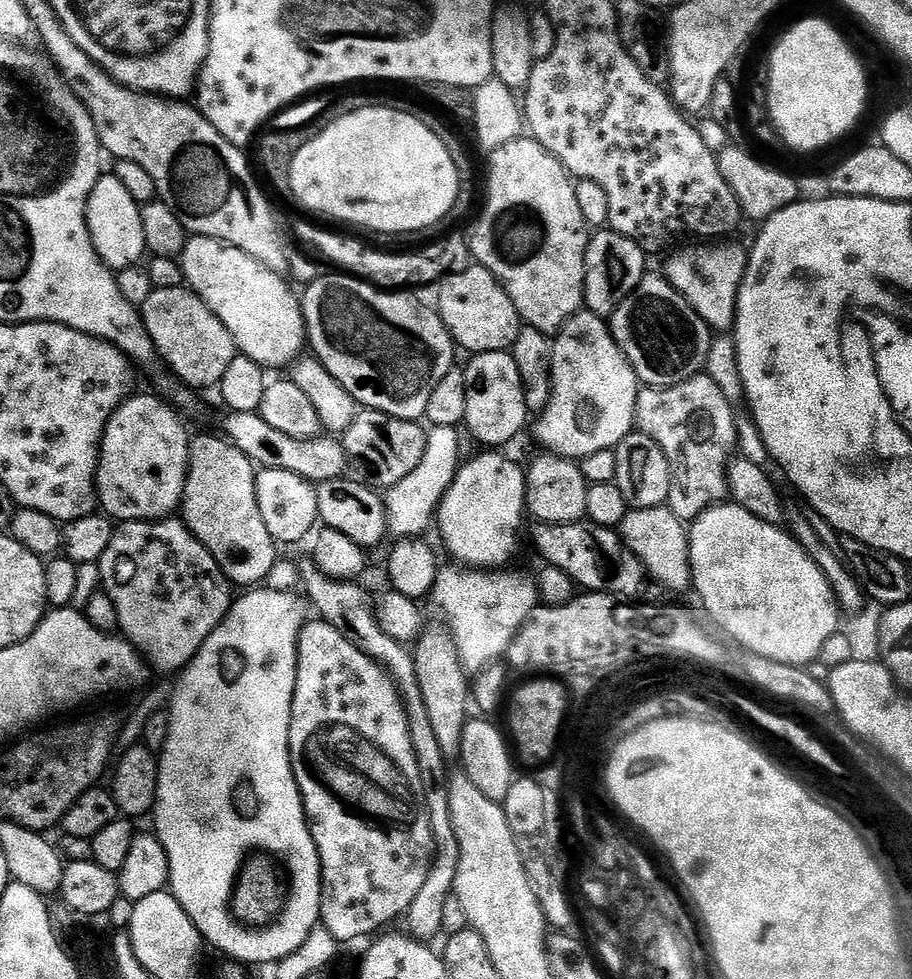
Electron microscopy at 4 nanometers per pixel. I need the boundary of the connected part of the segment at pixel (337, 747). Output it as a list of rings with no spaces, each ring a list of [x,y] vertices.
[[[312,618],[312,619],[309,619],[309,620],[308,620],[308,621],[307,621],[307,623],[305,623],[305,626],[304,626],[304,628],[303,628],[303,629],[302,629],[302,630],[301,630],[301,632],[300,632],[300,641],[299,641],[299,642],[298,642],[298,662],[297,662],[297,663],[296,663],[296,689],[295,689],[295,690],[294,690],[294,702],[293,702],[293,703],[292,703],[292,721],[291,721],[291,722],[290,722],[290,754],[291,754],[291,755],[292,755],[292,769],[293,769],[293,770],[294,770],[294,778],[295,778],[295,779],[296,779],[296,785],[297,785],[297,786],[299,786],[299,787],[300,787],[300,797],[301,797],[301,798],[302,798],[302,802],[303,802],[303,803],[304,803],[304,814],[305,814],[305,816],[307,816],[307,817],[308,817],[308,829],[309,829],[309,830],[310,830],[310,834],[311,834],[311,835],[312,835],[312,837],[313,837],[313,838],[314,838],[314,842],[315,842],[315,843],[316,843],[316,849],[317,849],[317,850],[318,850],[318,854],[319,854],[319,855],[320,855],[320,924],[321,924],[321,925],[324,925],[324,927],[325,927],[325,928],[326,928],[326,930],[327,930],[327,931],[328,931],[328,932],[329,932],[329,933],[330,933],[330,934],[332,934],[332,935],[333,935],[333,937],[334,937],[334,938],[335,938],[335,940],[337,940],[337,942],[344,942],[344,940],[360,940],[360,939],[362,939],[362,938],[363,938],[363,936],[368,936],[368,935],[370,935],[370,934],[371,934],[371,932],[376,932],[376,931],[377,931],[377,932],[376,932],[376,933],[379,933],[379,932],[380,932],[380,931],[381,931],[381,930],[384,930],[384,929],[380,929],[380,930],[379,930],[379,928],[384,928],[384,927],[386,927],[386,926],[387,926],[387,924],[388,924],[388,923],[390,923],[390,922],[391,922],[391,920],[396,920],[396,919],[398,919],[398,918],[399,918],[399,916],[400,916],[400,919],[401,919],[401,917],[403,917],[403,916],[404,916],[404,915],[405,915],[405,913],[407,913],[407,911],[408,911],[408,907],[409,907],[409,906],[410,906],[410,902],[414,902],[414,898],[418,898],[418,890],[422,890],[422,882],[426,882],[426,874],[427,874],[427,873],[428,873],[428,871],[430,871],[430,869],[432,869],[432,862],[433,862],[433,859],[434,859],[434,841],[433,841],[433,838],[432,838],[432,827],[431,827],[431,826],[430,826],[430,818],[429,818],[429,817],[428,817],[428,807],[427,807],[427,806],[426,806],[426,802],[425,802],[425,801],[424,801],[424,791],[423,791],[423,790],[422,790],[422,778],[421,778],[421,777],[420,777],[420,771],[419,771],[419,770],[418,770],[418,762],[417,762],[417,761],[416,761],[416,755],[415,755],[415,754],[414,754],[414,746],[413,746],[413,745],[412,745],[412,739],[411,739],[411,738],[410,738],[410,730],[409,730],[409,729],[408,729],[408,714],[407,714],[407,712],[406,712],[406,710],[405,710],[405,709],[404,709],[404,703],[403,703],[403,701],[401,701],[401,700],[400,700],[400,692],[399,692],[399,691],[398,691],[398,689],[396,689],[396,683],[395,683],[395,682],[393,682],[393,681],[392,681],[392,677],[391,677],[391,676],[389,676],[389,674],[388,674],[388,671],[387,671],[387,670],[385,670],[385,668],[383,668],[383,667],[382,667],[382,666],[381,666],[381,665],[380,665],[380,664],[379,664],[379,663],[378,663],[378,661],[377,661],[377,660],[372,660],[372,659],[371,659],[371,658],[369,658],[369,656],[367,656],[367,654],[365,654],[365,653],[364,653],[364,652],[363,652],[363,650],[362,650],[362,649],[361,649],[361,648],[359,648],[359,647],[358,647],[358,646],[357,646],[357,645],[356,645],[356,644],[353,644],[353,643],[352,643],[352,641],[351,641],[351,640],[348,640],[348,639],[347,639],[347,638],[346,638],[346,637],[345,637],[345,636],[343,636],[343,635],[342,635],[342,634],[341,634],[341,632],[339,632],[339,631],[338,631],[338,630],[334,630],[334,626],[330,626],[330,625],[329,625],[329,624],[327,624],[327,622],[326,622],[326,621],[324,621],[324,620],[321,620],[321,619],[319,619],[319,618]]]

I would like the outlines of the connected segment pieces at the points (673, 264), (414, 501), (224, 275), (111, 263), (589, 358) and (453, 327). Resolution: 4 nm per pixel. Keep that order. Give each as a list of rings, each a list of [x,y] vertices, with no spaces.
[[[692,242],[687,246],[677,247],[667,257],[669,260],[662,268],[663,275],[667,276],[674,290],[678,290],[678,294],[682,294],[686,302],[690,302],[692,309],[716,334],[733,331],[736,303],[740,297],[740,288],[744,285],[750,255],[747,247],[728,243],[732,242]]]
[[[431,426],[427,429],[426,454],[412,473],[402,482],[387,489],[382,499],[388,515],[388,531],[396,538],[420,538],[428,527],[433,527],[437,508],[450,490],[462,463],[462,449],[458,446],[458,431],[450,426]]]
[[[192,236],[186,242],[184,255],[179,257],[184,268],[184,279],[187,287],[210,306],[210,310],[220,319],[222,326],[230,330],[239,355],[258,362],[266,370],[295,365],[301,359],[303,348],[306,348],[308,329],[304,327],[304,310],[299,295],[292,293],[293,285],[281,273],[262,266],[250,254],[241,248],[233,248],[220,240],[211,240],[205,236]]]
[[[115,174],[101,175],[100,181],[96,183],[88,199],[86,222],[94,250],[107,268],[113,270],[135,268],[145,259],[146,249],[140,209],[141,205],[136,204],[134,198],[130,198],[126,186],[118,182]]]
[[[581,310],[564,323],[552,340],[552,397],[546,410],[539,413],[536,440],[545,453],[564,456],[567,460],[581,461],[598,450],[615,449],[633,431],[636,424],[636,399],[642,385],[630,366],[626,354],[612,336],[605,317]]]
[[[471,266],[465,272],[456,272],[445,275],[439,281],[440,297],[434,300],[435,307],[438,309],[442,322],[448,328],[448,332],[452,335],[453,341],[461,349],[464,348],[468,354],[475,354],[477,352],[507,352],[512,349],[514,342],[518,338],[522,327],[522,321],[514,302],[506,294],[503,284],[496,279],[495,274],[488,268],[479,266]]]

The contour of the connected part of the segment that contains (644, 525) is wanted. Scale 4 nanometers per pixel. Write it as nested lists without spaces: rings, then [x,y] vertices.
[[[666,506],[663,508],[633,508],[618,529],[624,544],[640,559],[645,573],[652,576],[664,588],[672,592],[689,591],[692,588],[692,567],[688,528],[685,521],[676,517]]]

